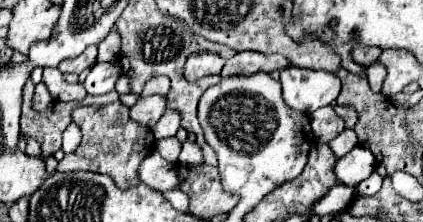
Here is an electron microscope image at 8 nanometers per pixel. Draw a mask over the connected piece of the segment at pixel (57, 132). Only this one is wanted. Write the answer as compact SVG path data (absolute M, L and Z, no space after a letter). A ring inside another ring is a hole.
M28 81L24 87L20 131L22 131L22 135L38 139L38 143L42 147L40 157L46 159L60 149L62 133L70 125L70 113L74 109L74 105L80 105L80 103L54 101L46 113L36 113L36 111L32 111L32 95L34 95L34 83Z

